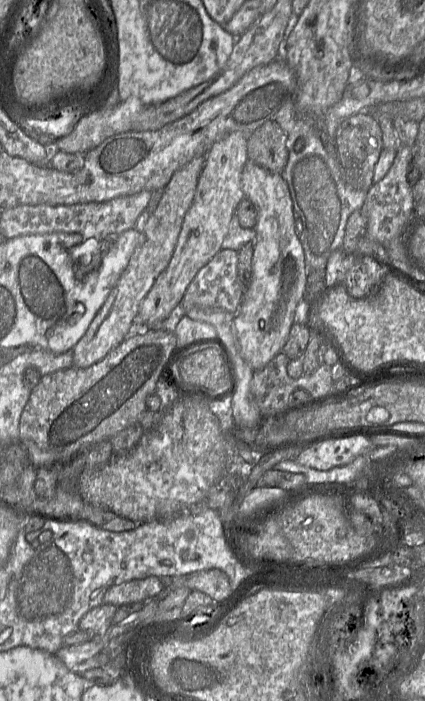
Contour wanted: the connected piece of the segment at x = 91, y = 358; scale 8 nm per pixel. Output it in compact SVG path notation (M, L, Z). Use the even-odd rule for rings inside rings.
M205 155L194 157L177 170L163 188L163 194L156 209L149 214L144 225L144 244L132 255L127 267L95 315L86 333L72 349L74 367L88 368L94 365L127 338L127 333L138 314L141 302L171 260L185 214L193 201L204 162Z

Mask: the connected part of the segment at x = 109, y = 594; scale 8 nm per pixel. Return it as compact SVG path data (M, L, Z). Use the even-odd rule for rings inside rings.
M149 576L126 581L111 587L104 595L103 603L122 606L156 598L165 587L161 578Z

